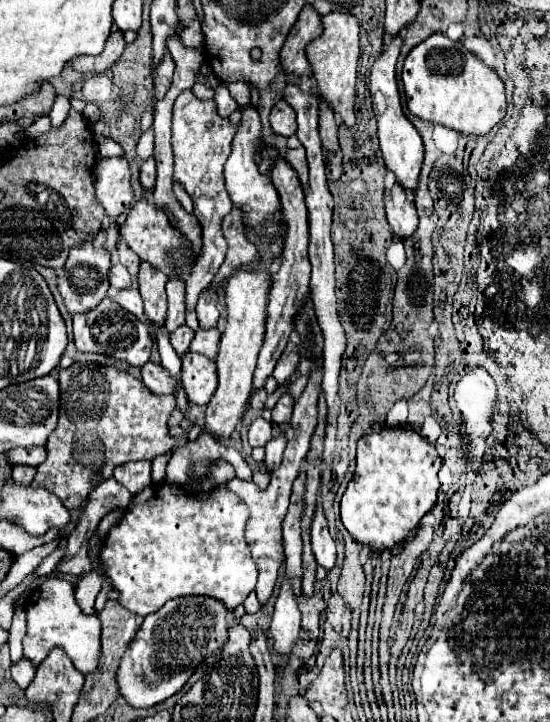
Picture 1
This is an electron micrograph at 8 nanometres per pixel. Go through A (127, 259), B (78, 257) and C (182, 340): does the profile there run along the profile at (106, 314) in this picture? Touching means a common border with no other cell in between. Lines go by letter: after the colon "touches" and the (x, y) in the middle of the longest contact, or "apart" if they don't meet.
A: apart
B: touches (92, 308)
C: apart

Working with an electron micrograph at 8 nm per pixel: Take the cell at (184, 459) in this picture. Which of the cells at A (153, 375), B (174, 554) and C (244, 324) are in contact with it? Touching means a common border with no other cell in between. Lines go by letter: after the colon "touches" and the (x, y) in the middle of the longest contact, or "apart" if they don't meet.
A: apart
B: touches (174, 483)
C: touches (212, 434)

